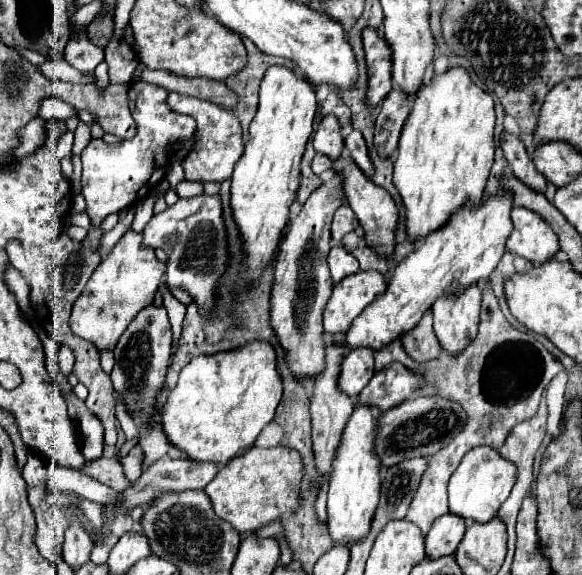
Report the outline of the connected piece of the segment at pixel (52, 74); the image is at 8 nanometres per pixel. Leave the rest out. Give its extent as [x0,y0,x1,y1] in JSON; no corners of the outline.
[38,61,96,85]

